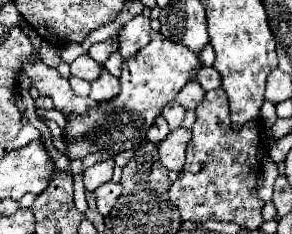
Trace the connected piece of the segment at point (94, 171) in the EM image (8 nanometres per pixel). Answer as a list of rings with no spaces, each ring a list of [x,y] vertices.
[[[114,159],[94,163],[84,171],[84,187],[88,191],[94,191],[102,183],[108,183],[112,179],[112,171],[114,171]]]

